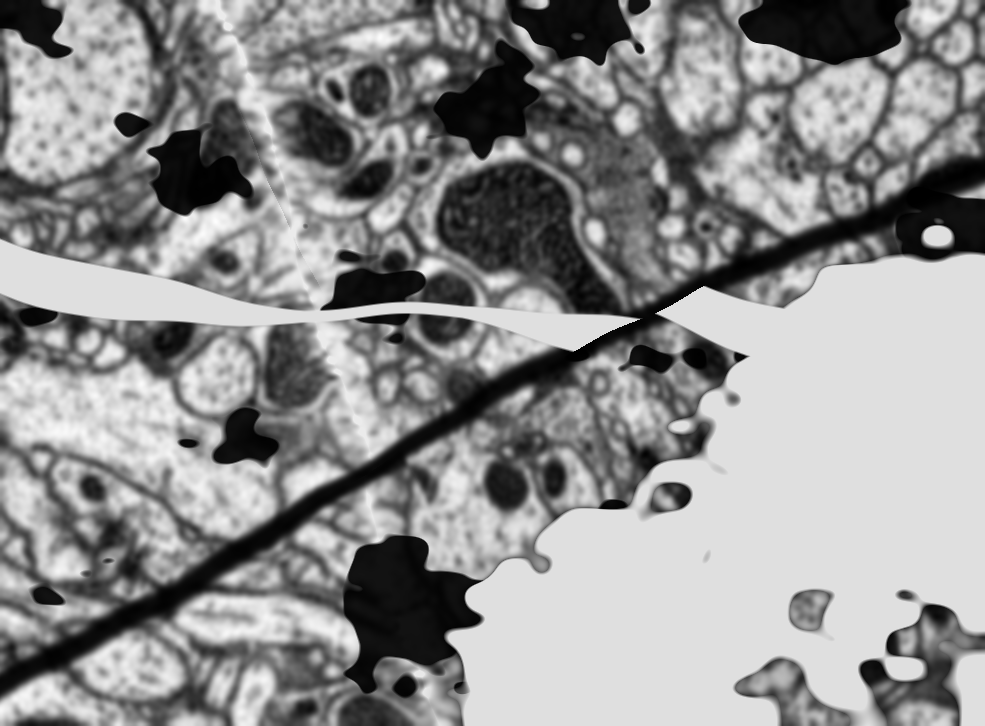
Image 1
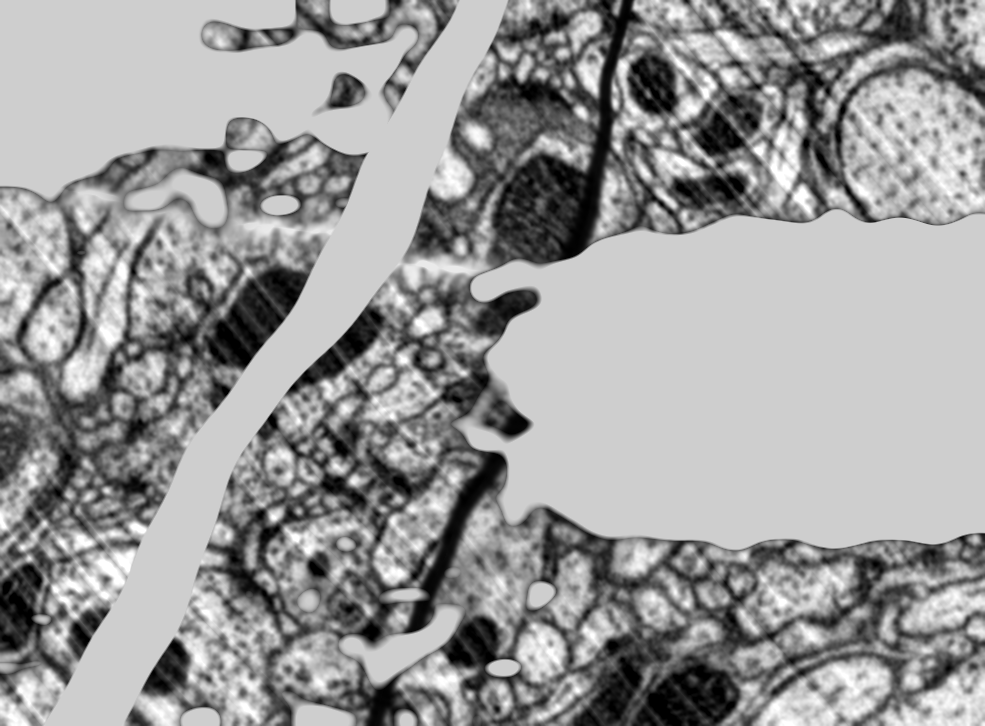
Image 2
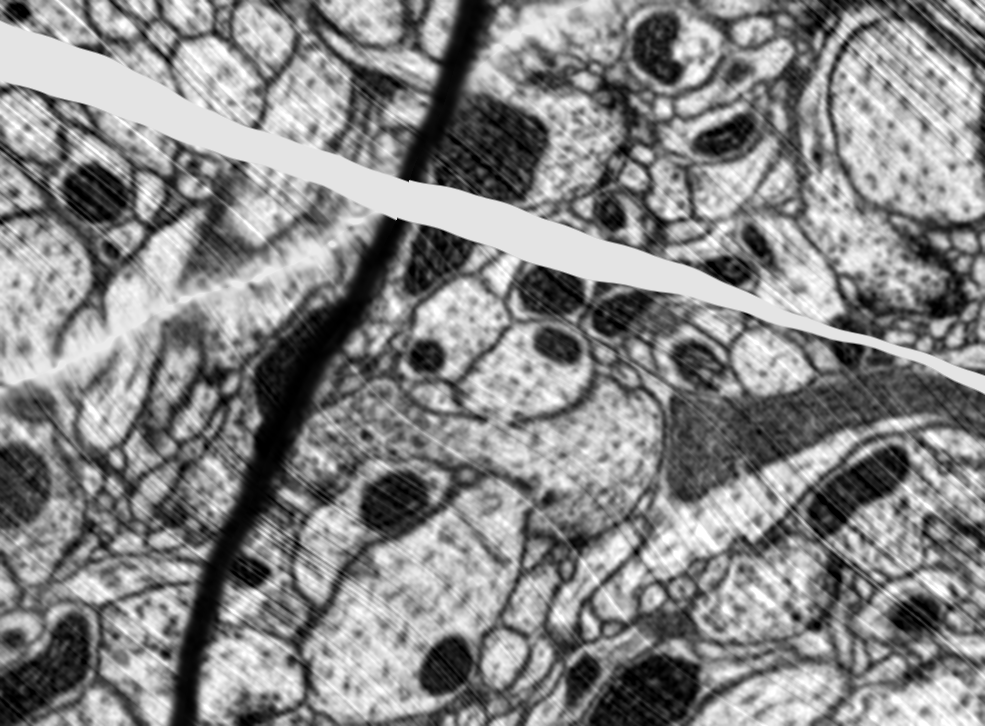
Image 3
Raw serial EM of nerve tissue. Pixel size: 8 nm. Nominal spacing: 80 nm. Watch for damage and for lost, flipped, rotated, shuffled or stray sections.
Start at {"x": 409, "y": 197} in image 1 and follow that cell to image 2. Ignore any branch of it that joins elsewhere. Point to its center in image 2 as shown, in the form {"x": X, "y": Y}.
{"x": 663, "y": 226}

